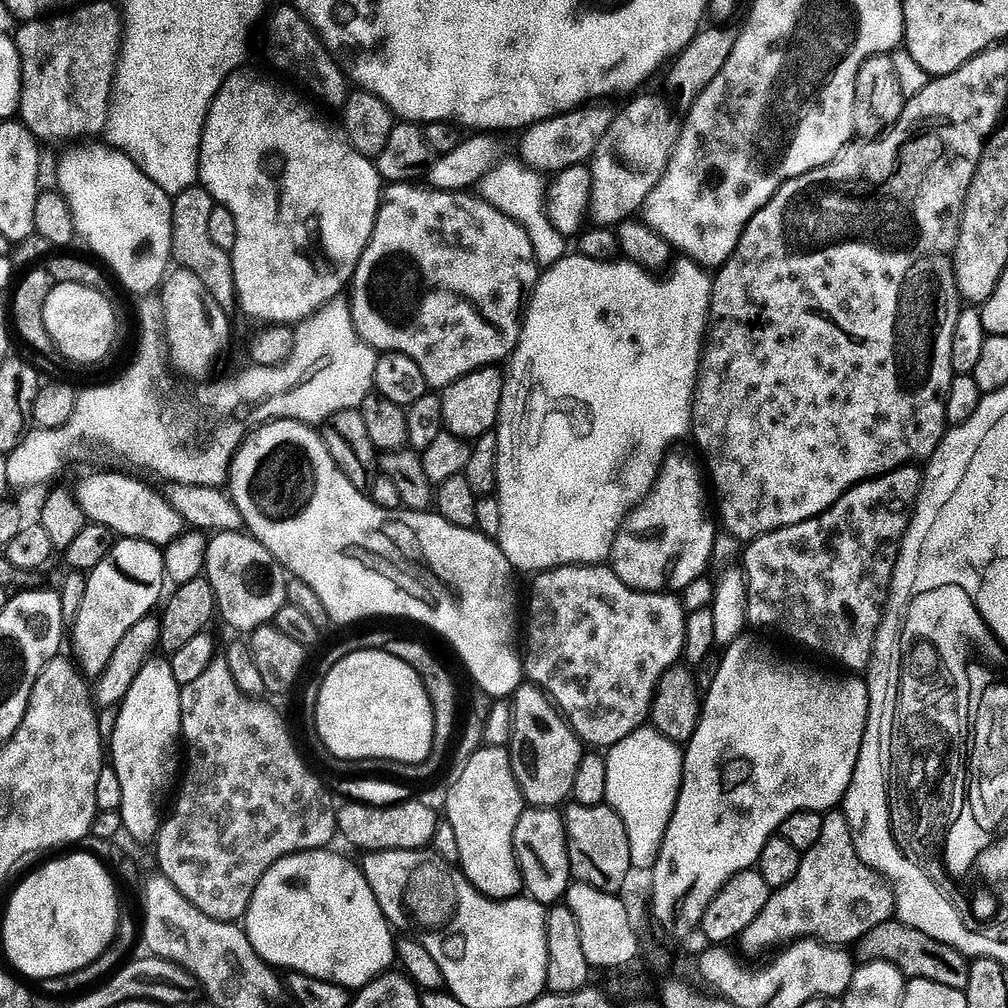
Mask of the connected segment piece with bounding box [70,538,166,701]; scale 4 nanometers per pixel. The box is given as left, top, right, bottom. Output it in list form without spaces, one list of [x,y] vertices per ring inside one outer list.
[[[123,538],[117,539],[116,542],[117,544],[113,548],[111,545],[110,556],[113,556],[116,560],[144,560],[145,566],[148,567],[148,584],[143,584],[142,581],[135,580],[132,576],[127,576],[111,558],[101,560],[97,568],[87,573],[88,581],[86,582],[85,601],[82,602],[82,608],[77,615],[75,623],[71,625],[70,640],[72,636],[73,653],[71,652],[71,655],[74,657],[75,663],[78,665],[81,673],[88,678],[104,674],[104,680],[108,683],[109,698],[123,701],[128,695],[128,688],[132,683],[132,679],[127,677],[127,672],[125,671],[115,671],[113,673],[109,671],[111,664],[114,662],[115,650],[121,645],[122,638],[125,638],[126,634],[129,634],[130,630],[134,629],[136,623],[142,622],[144,617],[151,617],[153,615],[154,611],[152,611],[152,607],[156,603],[159,605],[162,597],[165,595],[164,586],[166,587],[166,577],[164,571],[164,553],[159,545],[150,544],[145,541],[141,541],[138,544],[131,544],[125,542]]]

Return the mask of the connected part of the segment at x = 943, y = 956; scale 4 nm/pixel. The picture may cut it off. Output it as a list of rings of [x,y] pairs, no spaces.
[[[893,918],[886,924],[879,924],[872,932],[867,932],[864,939],[859,941],[859,948],[861,961],[873,958],[889,960],[908,980],[933,980],[951,988],[965,989],[968,986],[970,964],[965,953],[959,952],[954,946],[946,946],[946,942],[930,938],[930,934],[922,934],[922,930],[901,924],[899,919]]]

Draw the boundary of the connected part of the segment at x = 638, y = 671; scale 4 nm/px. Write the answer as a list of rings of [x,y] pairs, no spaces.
[[[573,566],[571,568],[557,568],[547,572],[541,572],[535,577],[532,594],[532,604],[530,606],[530,630],[528,640],[535,652],[541,658],[543,664],[550,670],[562,668],[563,672],[570,678],[580,680],[585,686],[585,691],[602,700],[608,708],[615,709],[616,713],[622,714],[626,721],[632,722],[636,726],[643,725],[649,719],[653,701],[656,698],[657,689],[660,687],[660,679],[663,676],[684,676],[688,684],[696,680],[693,671],[684,664],[676,664],[686,652],[690,625],[688,616],[684,613],[684,608],[680,605],[680,600],[668,590],[641,591],[632,587],[625,577],[618,575],[615,567],[612,566]]]

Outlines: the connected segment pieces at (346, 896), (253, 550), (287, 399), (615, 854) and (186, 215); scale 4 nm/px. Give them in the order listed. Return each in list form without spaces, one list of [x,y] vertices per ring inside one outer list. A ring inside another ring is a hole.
[[[332,851],[293,852],[270,866],[262,882],[258,882],[258,890],[254,890],[242,927],[250,946],[265,965],[273,964],[276,968],[285,968],[285,973],[324,980],[339,988],[359,990],[393,967],[398,944],[395,939],[392,941],[394,928],[364,877],[363,867],[359,863],[351,864],[346,857]]]
[[[244,532],[215,533],[207,541],[204,567],[204,575],[214,590],[219,619],[238,632],[250,634],[273,623],[273,619],[287,607],[287,569],[253,535]]]
[[[347,299],[327,304],[295,325],[293,352],[286,368],[269,367],[269,377],[256,384],[256,396],[245,400],[256,422],[294,420],[309,426],[327,425],[338,413],[359,409],[374,388],[378,352],[359,336]]]
[[[574,802],[567,811],[565,809],[565,836],[568,840],[568,856],[572,863],[572,877],[579,883],[594,885],[604,892],[623,895],[628,884],[628,878],[633,873],[630,856],[629,832],[621,816],[607,804],[599,806],[582,805]]]
[[[203,186],[175,193],[172,202],[172,254],[175,263],[185,272],[192,272],[214,293],[223,294],[235,285],[238,276],[232,273],[233,257],[210,236],[210,218],[214,201]]]

